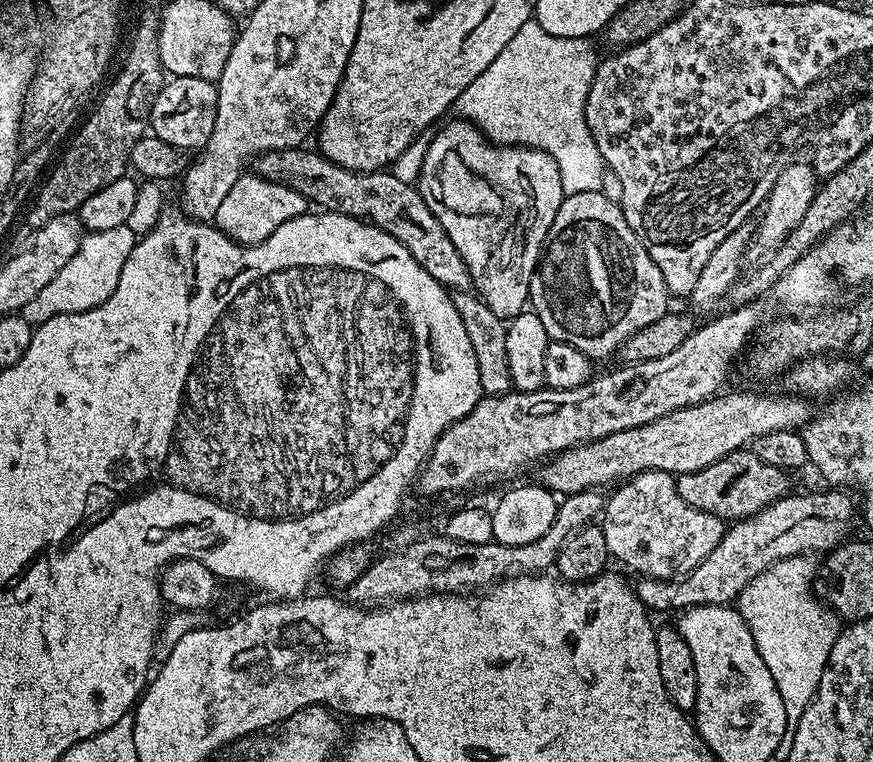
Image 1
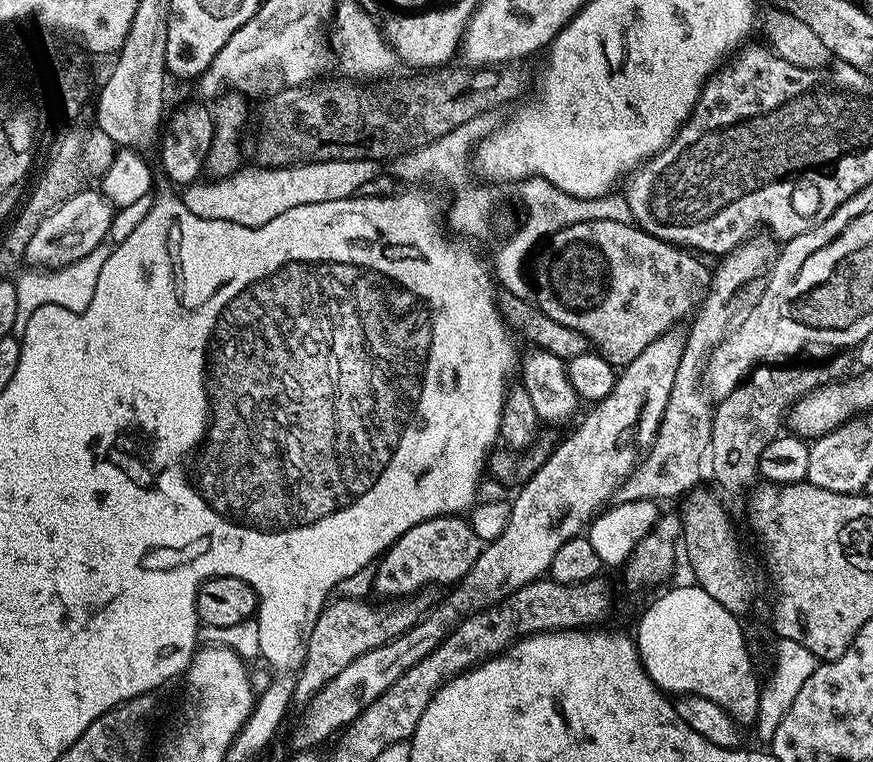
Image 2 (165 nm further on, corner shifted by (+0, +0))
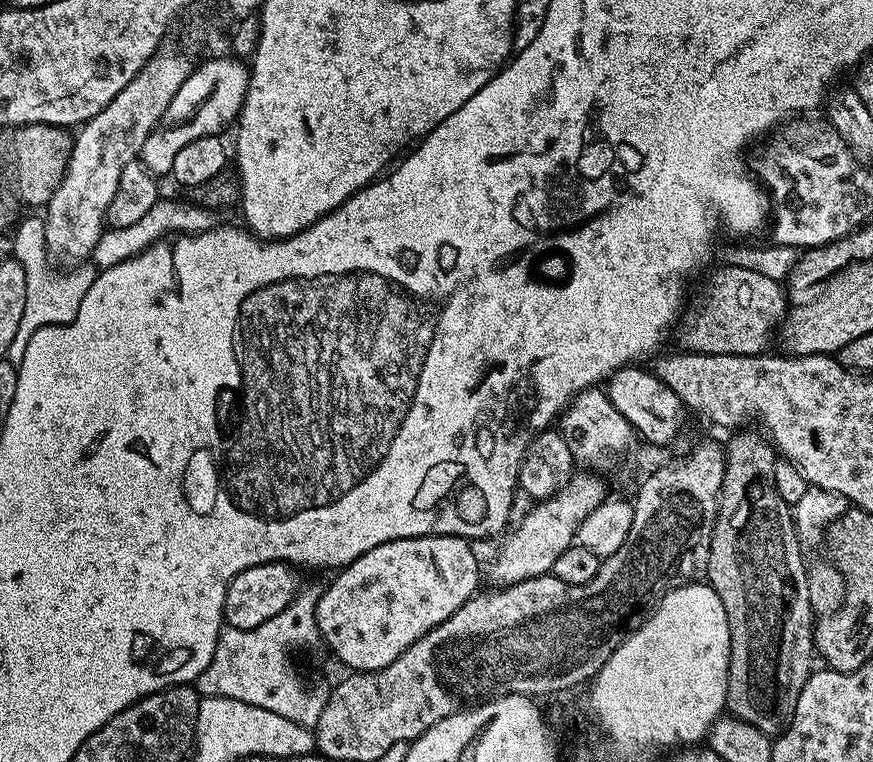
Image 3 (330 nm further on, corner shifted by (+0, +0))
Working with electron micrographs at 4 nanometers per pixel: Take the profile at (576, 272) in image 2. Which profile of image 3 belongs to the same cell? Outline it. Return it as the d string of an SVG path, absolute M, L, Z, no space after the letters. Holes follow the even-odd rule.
M732 264L723 267L707 273L708 308L696 308L679 321L679 347L715 356L758 356L767 353L768 331L779 329L788 310L785 285L774 278L766 278L757 270L742 269Z

